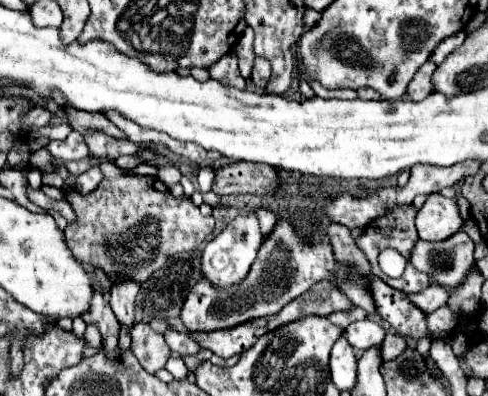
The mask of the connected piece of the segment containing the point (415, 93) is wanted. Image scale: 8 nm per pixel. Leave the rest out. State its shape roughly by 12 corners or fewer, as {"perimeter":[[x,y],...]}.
{"perimeter":[[429,59],[409,83],[407,95],[421,101],[435,91],[433,71]]}

